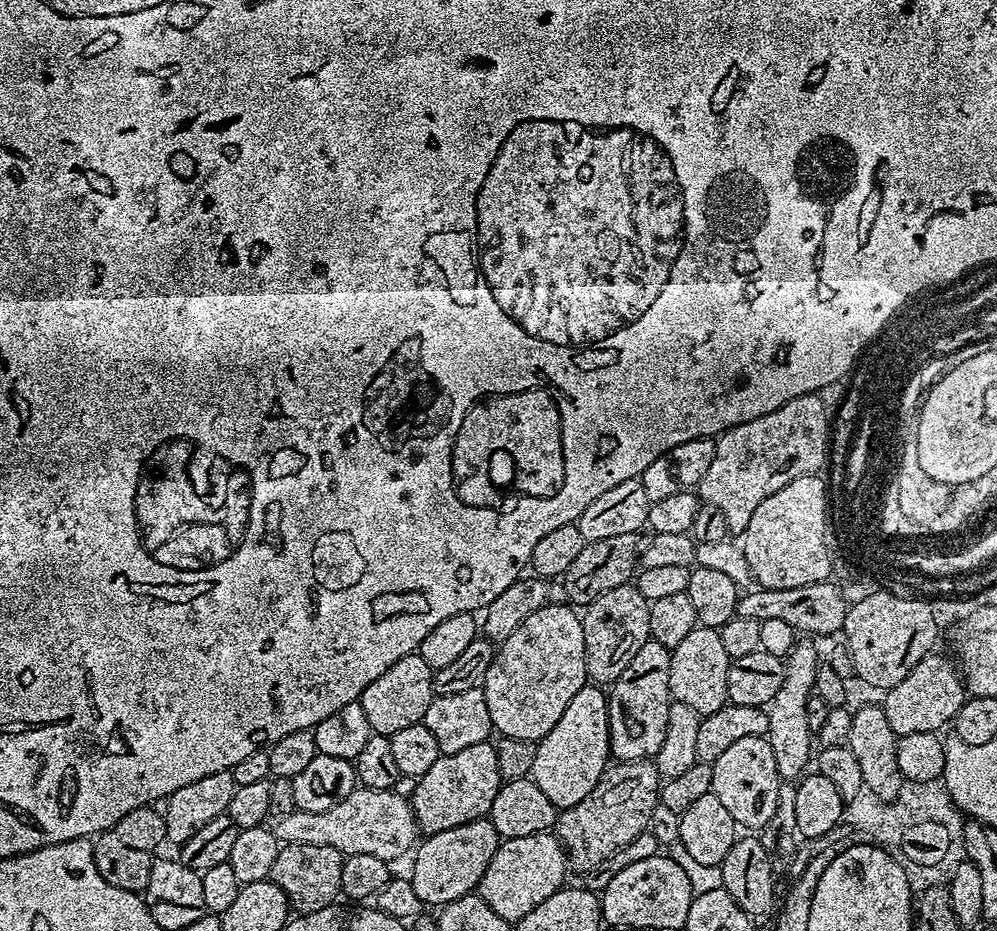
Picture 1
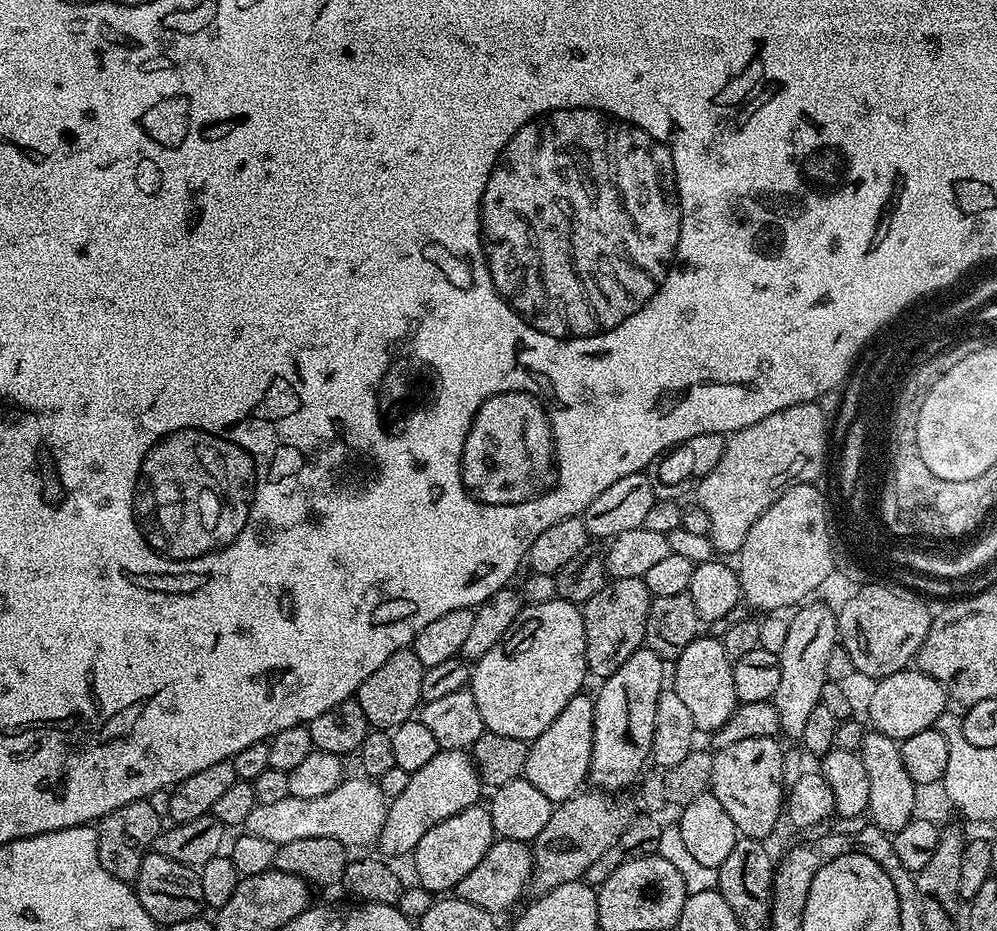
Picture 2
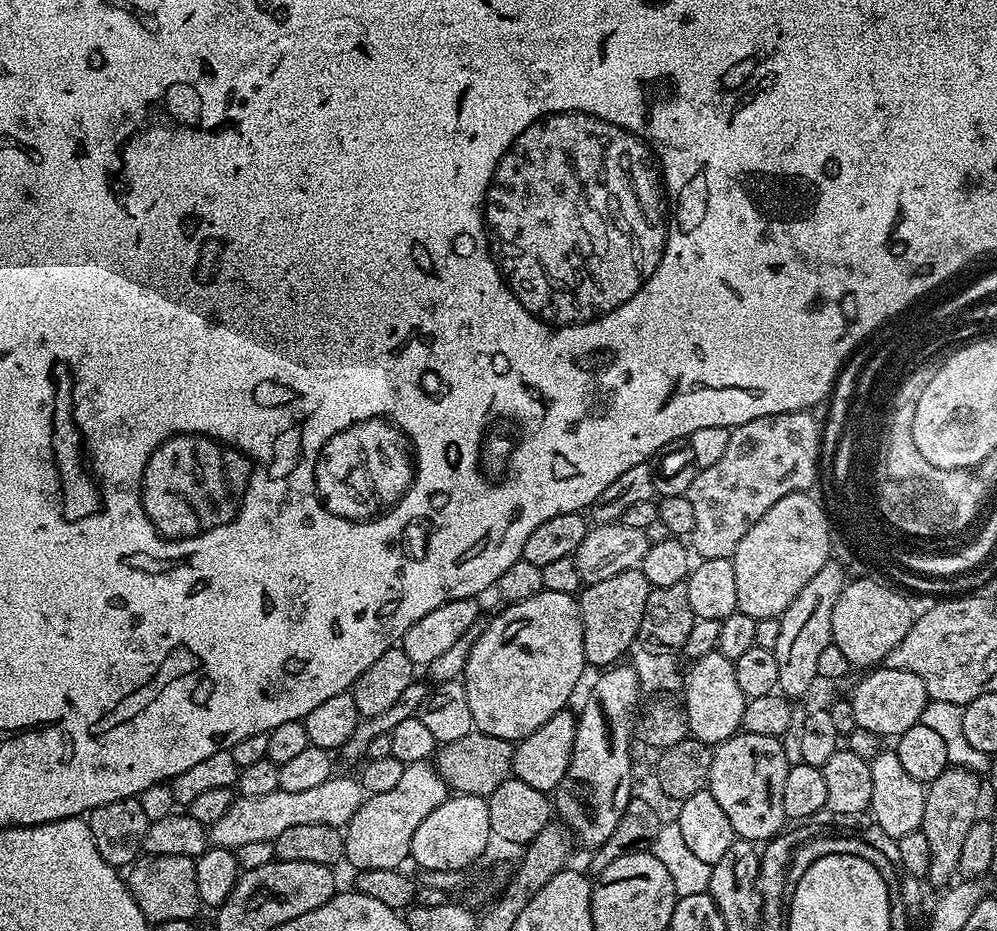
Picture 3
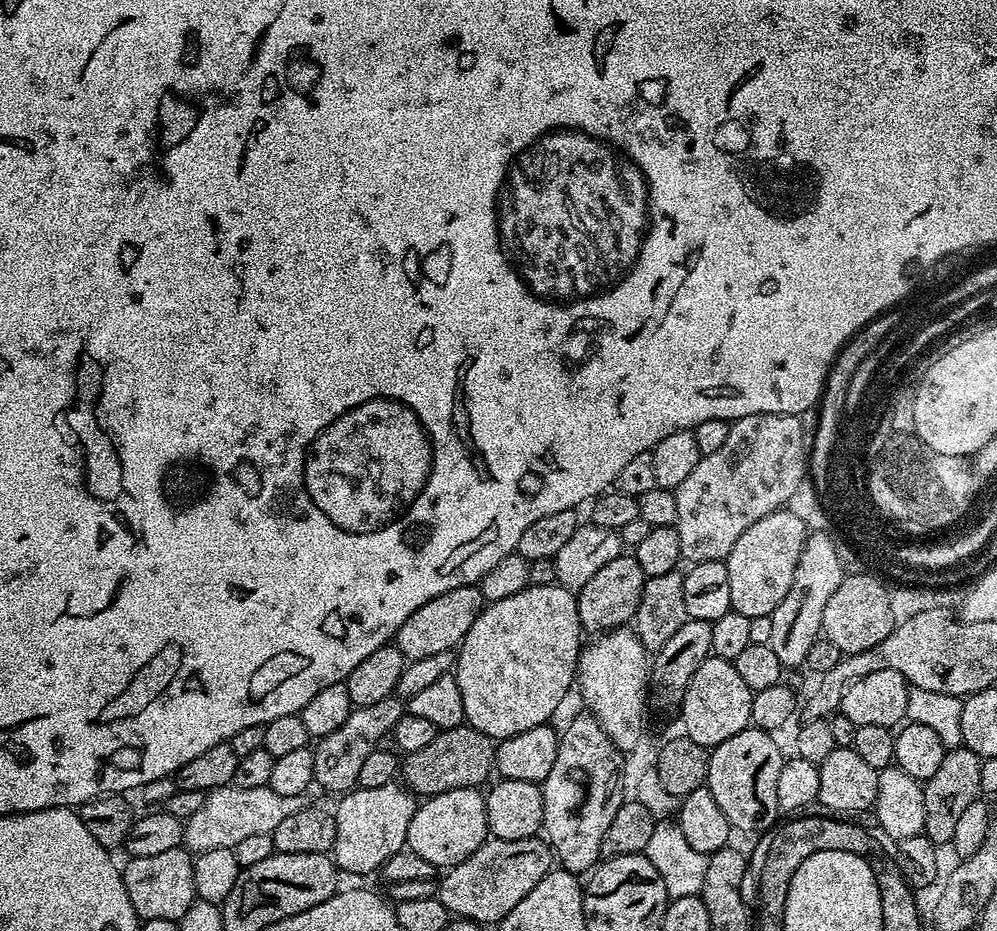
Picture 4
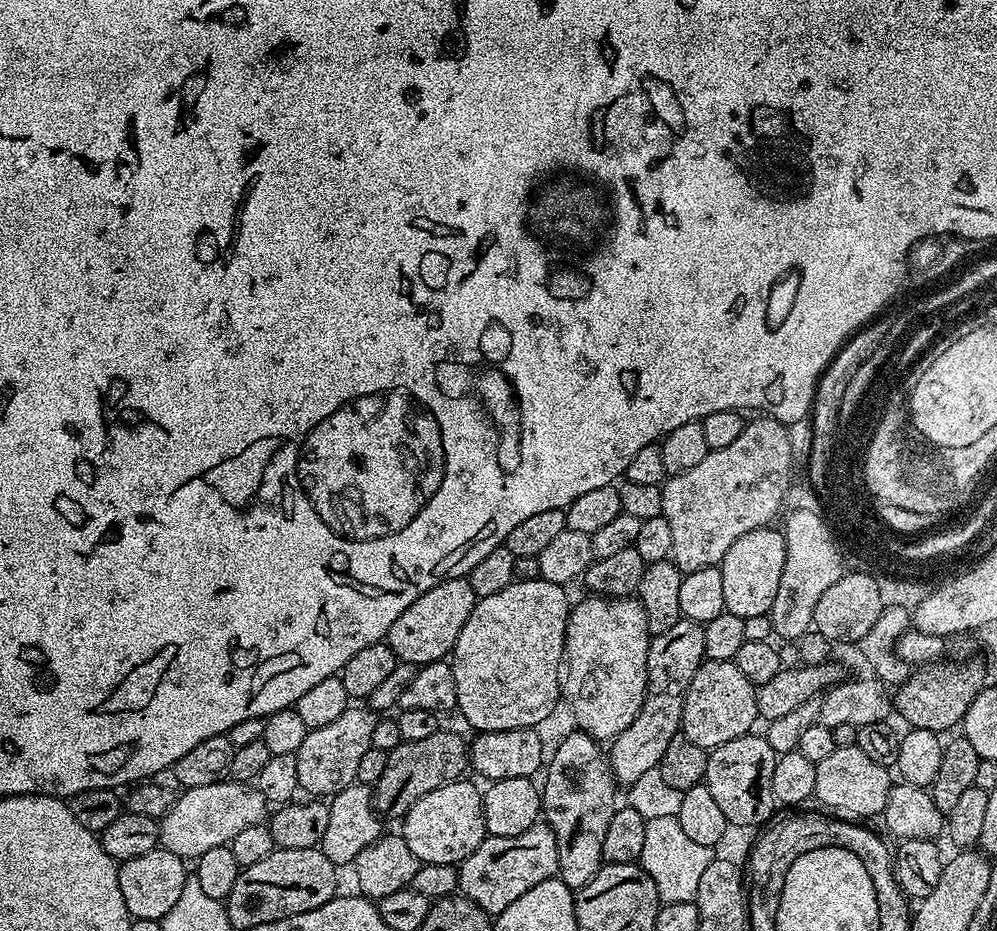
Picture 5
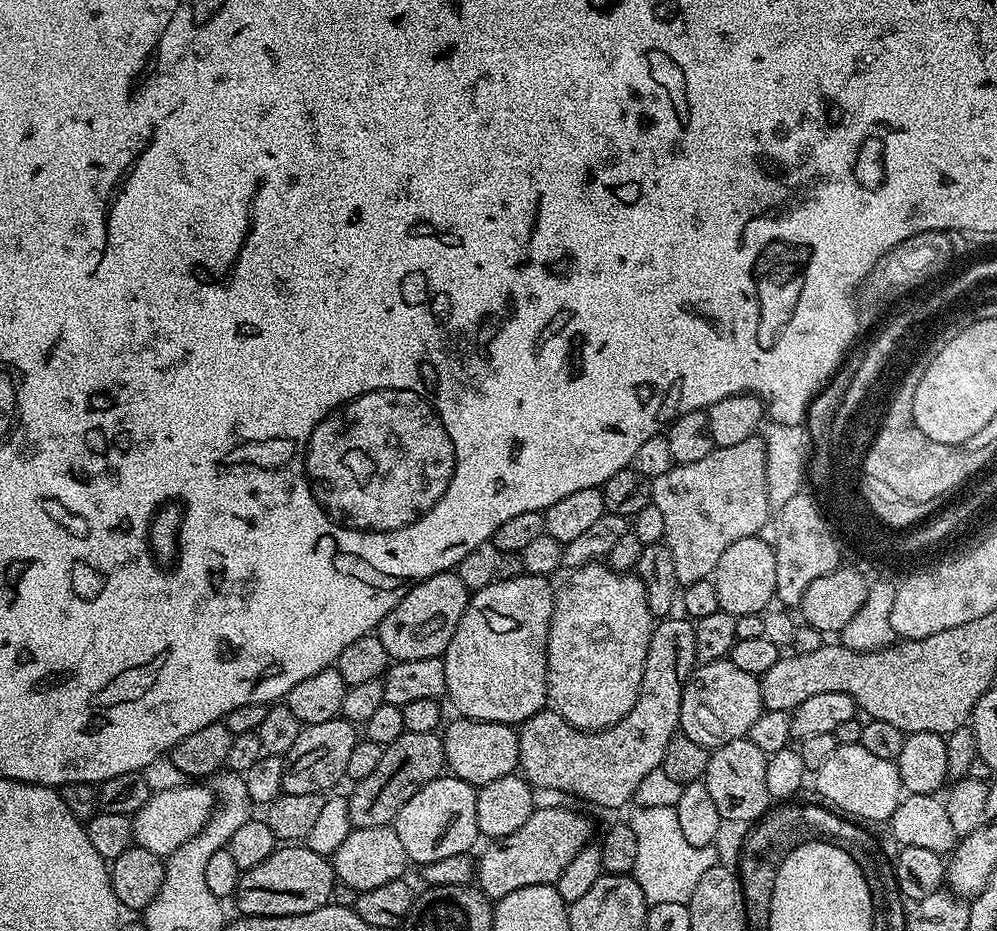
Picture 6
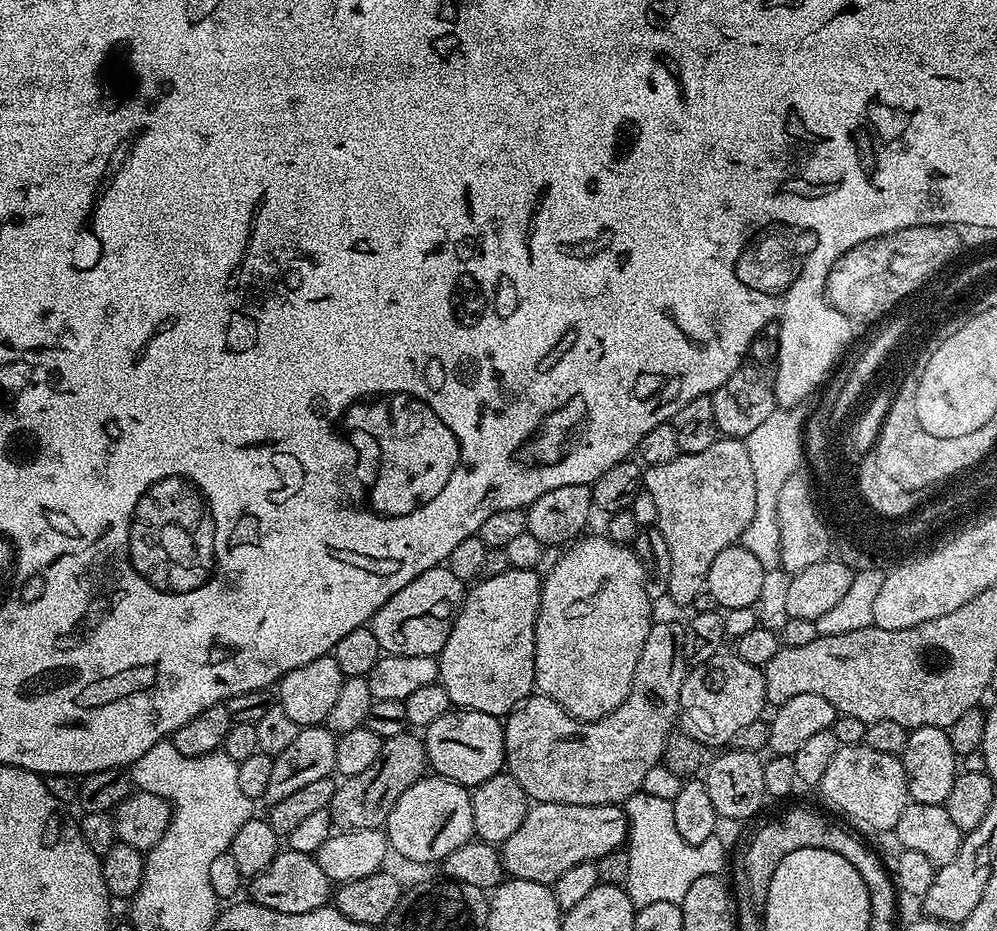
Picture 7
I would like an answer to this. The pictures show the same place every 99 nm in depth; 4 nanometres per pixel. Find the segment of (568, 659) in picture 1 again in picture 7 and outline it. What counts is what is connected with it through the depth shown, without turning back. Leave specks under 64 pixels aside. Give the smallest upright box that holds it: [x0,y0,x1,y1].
[438,566,542,718]

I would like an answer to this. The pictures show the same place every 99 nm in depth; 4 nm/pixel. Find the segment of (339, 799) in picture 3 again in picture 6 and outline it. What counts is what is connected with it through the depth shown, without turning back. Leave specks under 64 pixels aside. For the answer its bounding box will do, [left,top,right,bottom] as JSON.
[132,782,218,858]

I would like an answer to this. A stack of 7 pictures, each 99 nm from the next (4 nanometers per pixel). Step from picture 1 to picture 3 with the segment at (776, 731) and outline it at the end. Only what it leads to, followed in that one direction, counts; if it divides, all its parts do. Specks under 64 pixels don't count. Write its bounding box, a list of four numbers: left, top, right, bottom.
[774,563,846,698]

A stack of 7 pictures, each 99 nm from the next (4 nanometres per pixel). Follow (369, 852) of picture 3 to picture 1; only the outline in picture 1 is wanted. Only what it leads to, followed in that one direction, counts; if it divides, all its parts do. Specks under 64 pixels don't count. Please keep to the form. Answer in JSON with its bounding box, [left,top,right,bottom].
[410,743,501,837]

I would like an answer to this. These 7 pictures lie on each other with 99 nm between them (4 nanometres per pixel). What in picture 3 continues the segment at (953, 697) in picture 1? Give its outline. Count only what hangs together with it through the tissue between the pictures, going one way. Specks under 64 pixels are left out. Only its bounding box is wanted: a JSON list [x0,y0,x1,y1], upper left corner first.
[850,666,929,738]

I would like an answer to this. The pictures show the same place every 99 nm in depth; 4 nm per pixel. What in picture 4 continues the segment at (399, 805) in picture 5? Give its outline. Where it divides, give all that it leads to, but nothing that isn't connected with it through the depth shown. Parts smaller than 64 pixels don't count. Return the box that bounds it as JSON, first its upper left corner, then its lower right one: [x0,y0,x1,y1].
[403,723,496,798]

